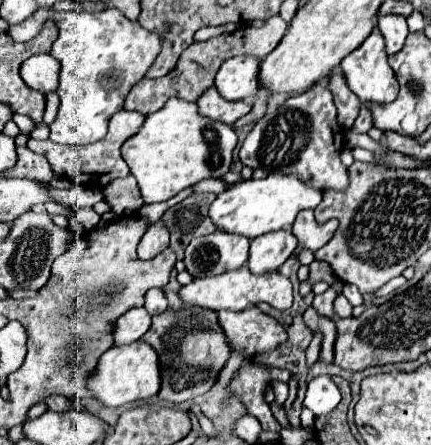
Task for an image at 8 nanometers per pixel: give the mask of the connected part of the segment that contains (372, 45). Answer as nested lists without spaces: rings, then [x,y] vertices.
[[[375,26],[373,32],[367,36],[367,40],[357,48],[353,50],[349,56],[343,58],[341,62],[341,70],[347,78],[347,84],[349,88],[359,96],[361,100],[361,114],[359,118],[355,120],[353,124],[353,132],[361,132],[361,134],[367,134],[371,128],[373,128],[373,116],[371,112],[367,110],[367,102],[373,100],[373,102],[391,102],[397,98],[397,92],[399,92],[399,84],[395,80],[395,74],[391,70],[391,66],[387,64],[387,52],[385,52],[385,44],[383,44],[383,36],[379,32],[379,28]]]

